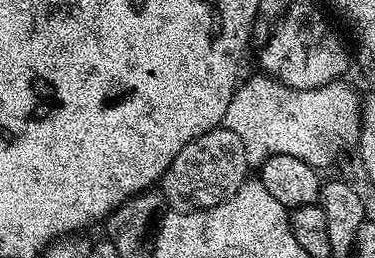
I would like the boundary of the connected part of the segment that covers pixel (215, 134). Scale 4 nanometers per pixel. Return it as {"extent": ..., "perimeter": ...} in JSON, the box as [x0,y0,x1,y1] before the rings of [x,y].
{"extent":[161,127,249,213],"perimeter":[[[224,127],[209,131],[181,147],[177,159],[163,173],[161,188],[168,206],[177,213],[217,207],[237,191],[249,177],[249,166],[240,136]]]}

